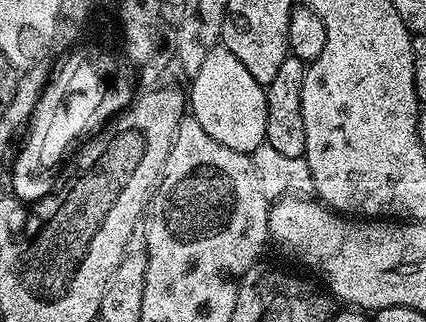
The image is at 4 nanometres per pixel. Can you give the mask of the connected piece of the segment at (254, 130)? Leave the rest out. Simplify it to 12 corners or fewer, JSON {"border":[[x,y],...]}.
{"border":[[224,46],[189,81],[208,138],[266,143],[266,90]]}

